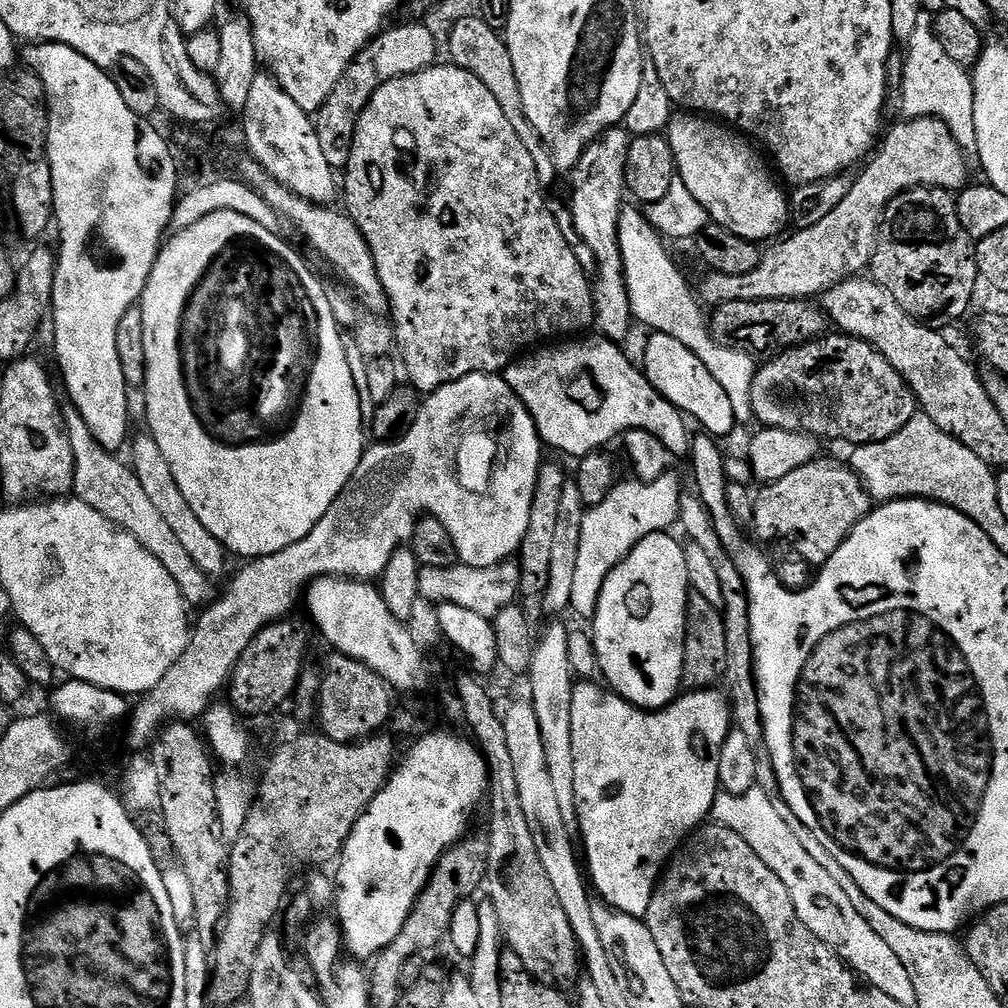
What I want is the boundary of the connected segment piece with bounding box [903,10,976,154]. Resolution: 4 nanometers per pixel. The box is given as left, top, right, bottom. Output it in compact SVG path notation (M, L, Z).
M922 10L918 14L918 26L906 41L908 57L904 60L904 113L908 118L936 116L946 126L965 153L976 151L976 131L974 130L974 89L969 69L963 68L946 50L936 37L933 13Z

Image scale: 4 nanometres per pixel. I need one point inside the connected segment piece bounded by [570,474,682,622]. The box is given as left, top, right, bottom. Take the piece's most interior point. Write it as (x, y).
(634, 510)

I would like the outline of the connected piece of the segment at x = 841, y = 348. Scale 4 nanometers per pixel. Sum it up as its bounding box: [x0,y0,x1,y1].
[752,335,918,446]

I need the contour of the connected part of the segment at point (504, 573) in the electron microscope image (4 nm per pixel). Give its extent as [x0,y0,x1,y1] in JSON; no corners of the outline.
[420,558,520,621]

